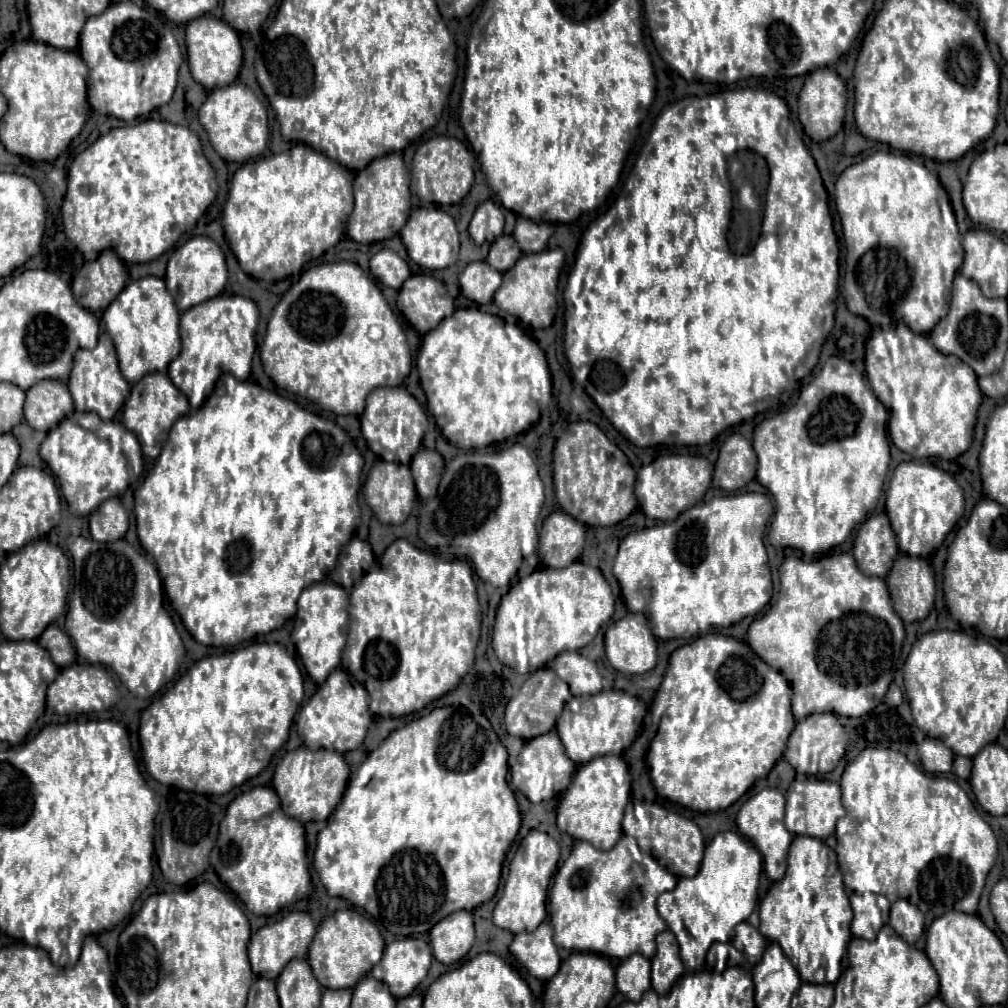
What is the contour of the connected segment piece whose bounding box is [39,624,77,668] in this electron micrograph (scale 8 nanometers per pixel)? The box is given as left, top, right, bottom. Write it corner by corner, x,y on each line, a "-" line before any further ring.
51,624
39,638
39,644
45,646
45,650
49,650
53,662
59,666
59,668
65,668
65,666
71,666
75,662
75,648
71,644
71,638
59,630
55,624

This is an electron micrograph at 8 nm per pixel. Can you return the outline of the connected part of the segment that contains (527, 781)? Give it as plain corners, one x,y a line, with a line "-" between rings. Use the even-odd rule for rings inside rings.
551,730
549,734
537,736
523,746
521,754
517,756
517,762
511,766
511,784
521,790
533,804
539,804
543,800
551,800
553,796
563,794
573,778
573,772
575,764
567,758
565,748
557,738
557,732

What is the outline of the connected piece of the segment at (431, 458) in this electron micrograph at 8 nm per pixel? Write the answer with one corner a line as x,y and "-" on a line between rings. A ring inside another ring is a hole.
421,448
413,462
411,462
411,472
415,486
417,486
417,494
421,500
429,500
437,494
437,486
443,474
443,458
439,452
435,450
427,450

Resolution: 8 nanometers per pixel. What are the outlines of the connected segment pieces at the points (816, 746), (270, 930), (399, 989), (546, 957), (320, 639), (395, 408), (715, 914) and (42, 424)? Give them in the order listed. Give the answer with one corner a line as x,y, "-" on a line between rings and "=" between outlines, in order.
811,714
809,718
797,722
795,730
789,736
787,750
783,756
799,774
827,774
843,758
845,748
847,748
847,732
839,724
837,716
835,714
=
291,912
283,920
259,928
249,942
249,962
255,976
265,976
269,980
275,980
287,962
293,958
307,958
307,948
313,940
315,924
307,912
=
395,940
385,948
385,954
371,970
371,976
385,982
395,998
405,998
427,976
431,960
431,946
425,940
=
541,922
535,932
519,932
509,950
531,976
543,982
553,978
559,970
561,958
553,942
553,928
549,922
=
315,582
307,586
299,596
299,610
295,616
295,628
291,632
291,638
297,646
297,652
301,656
301,662
309,676
323,684
325,678
339,666
341,654
345,648
345,628
347,628
347,592
333,582
=
377,388
367,398
367,408
361,414
361,432
369,448
387,462
409,464
413,454
421,448
421,440
427,426
427,414
423,406
405,388
=
721,832
707,843
699,874
693,878
679,878
675,890
658,897
657,910
677,936
683,964
689,970
702,970
711,944
729,942
735,926
751,916
757,900
759,872
761,854
757,854
749,838
735,832
=
41,380
27,390
25,420
31,428
47,432
69,414
73,414
73,398
65,384

